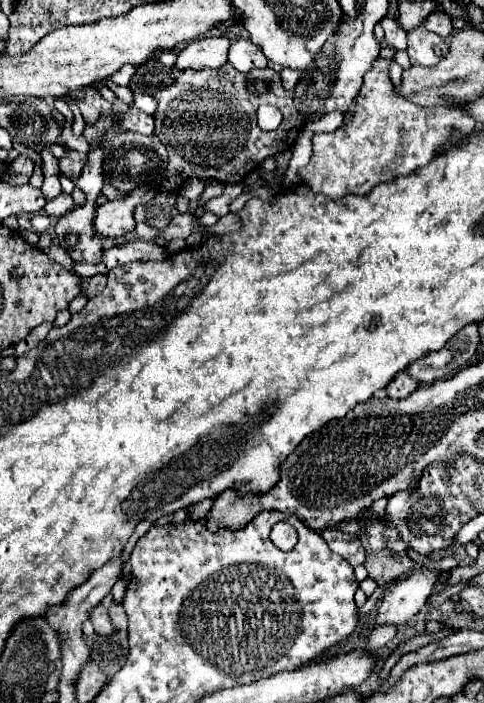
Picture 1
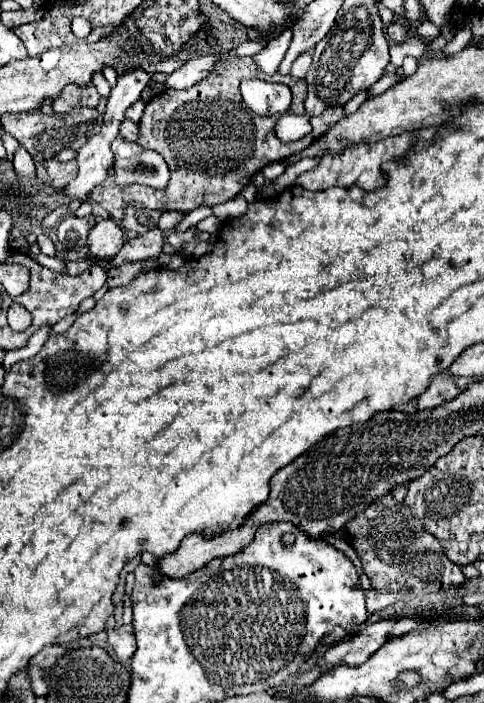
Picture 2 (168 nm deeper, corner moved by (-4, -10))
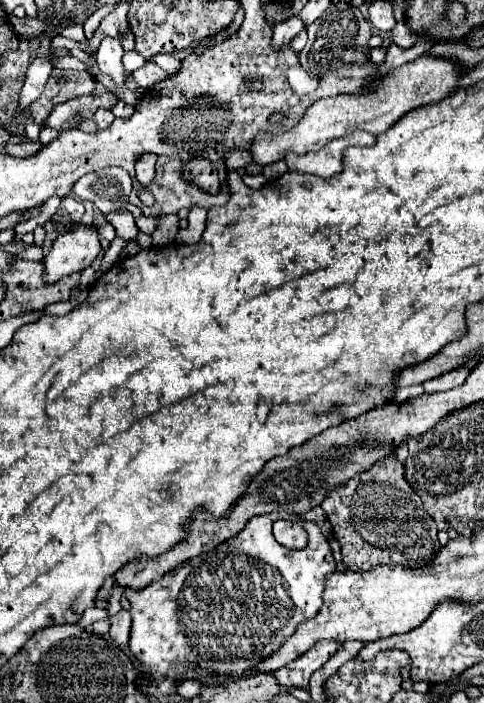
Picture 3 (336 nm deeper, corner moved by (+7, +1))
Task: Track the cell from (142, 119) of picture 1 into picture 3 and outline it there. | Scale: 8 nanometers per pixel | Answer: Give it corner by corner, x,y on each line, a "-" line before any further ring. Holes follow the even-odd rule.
98,109
98,111
94,113
94,123
96,123
98,129
106,129
106,127
110,127
112,121
114,121
114,115
112,115
110,109

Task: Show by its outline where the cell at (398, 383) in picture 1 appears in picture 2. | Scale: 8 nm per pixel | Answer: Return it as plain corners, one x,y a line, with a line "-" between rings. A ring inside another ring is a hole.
443,372
443,376
435,376
435,380
431,380
431,384
427,386
427,392
423,392
423,396
417,396
413,402
417,410
429,410
429,408
439,406
445,400
455,398
459,392
461,388
457,388
455,378

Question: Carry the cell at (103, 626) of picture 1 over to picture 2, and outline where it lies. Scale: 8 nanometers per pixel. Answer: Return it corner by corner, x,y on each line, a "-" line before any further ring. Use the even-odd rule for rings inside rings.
131,626
111,628
111,630
107,630
107,636
109,636
107,644
115,652
115,656
121,662
127,662
133,656
133,652
135,652
135,634
133,634
133,628

